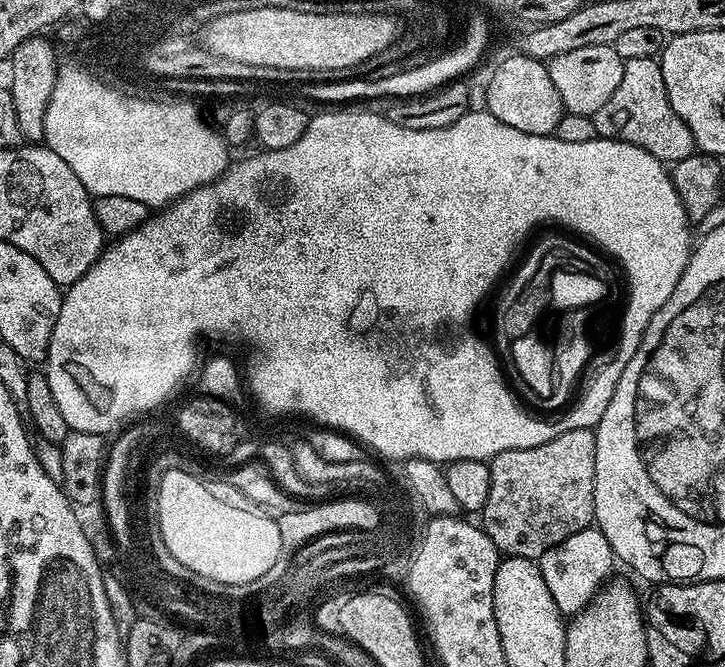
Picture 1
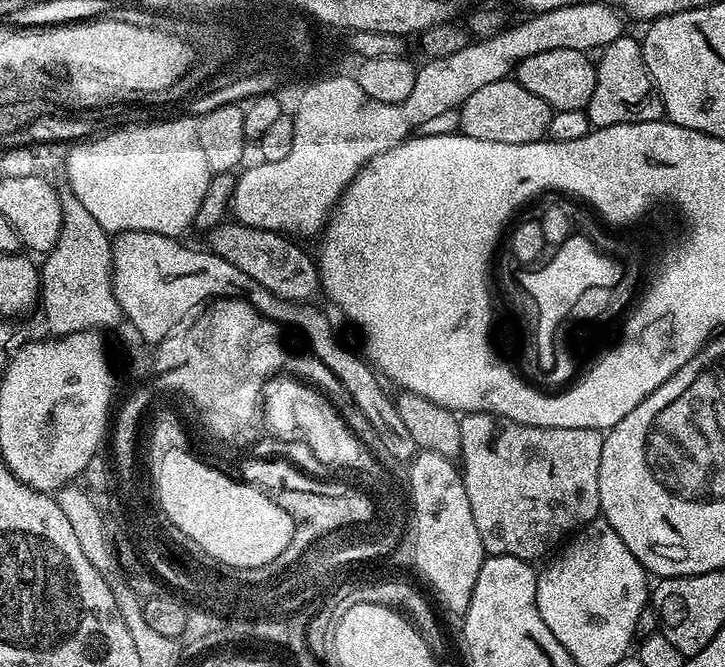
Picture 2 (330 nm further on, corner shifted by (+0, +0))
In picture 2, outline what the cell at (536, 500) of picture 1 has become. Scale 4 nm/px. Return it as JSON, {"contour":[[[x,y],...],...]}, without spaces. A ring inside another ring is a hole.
{"contour":[[[470,412],[461,415],[460,429],[462,430],[462,450],[458,457],[458,467],[464,477],[466,498],[470,498],[470,514],[474,514],[474,526],[478,526],[478,538],[482,538],[482,546],[488,556],[513,556],[519,560],[536,562],[539,556],[545,555],[544,557],[547,557],[553,551],[551,548],[555,544],[557,546],[563,545],[585,524],[601,515],[598,470],[602,466],[602,446],[605,438],[605,433],[601,429],[530,426],[529,424],[519,424],[513,420],[507,420],[505,416],[496,416],[493,412]]]}

